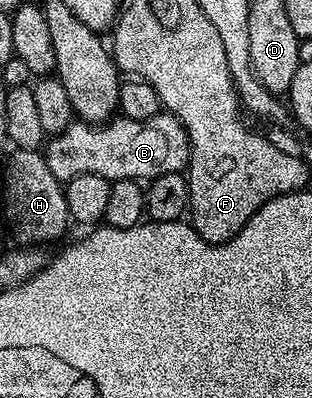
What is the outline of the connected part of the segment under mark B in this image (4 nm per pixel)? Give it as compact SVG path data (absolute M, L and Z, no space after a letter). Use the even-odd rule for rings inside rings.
M161 112L150 120L130 120L123 116L113 117L103 124L93 124L73 120L64 133L57 134L46 146L46 157L50 171L63 184L74 176L83 174L97 174L112 182L134 178L137 180L151 180L163 174L178 174L187 167L190 147L186 128L170 113Z

